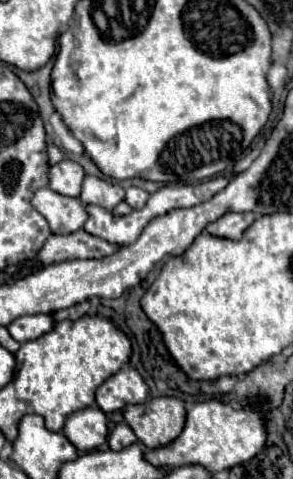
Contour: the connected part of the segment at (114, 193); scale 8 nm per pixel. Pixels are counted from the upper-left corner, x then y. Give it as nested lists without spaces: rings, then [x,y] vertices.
[[[85,176],[83,190],[81,190],[79,198],[85,204],[97,204],[97,206],[103,206],[107,210],[113,210],[125,198],[125,190],[119,184],[107,182],[103,178]]]

